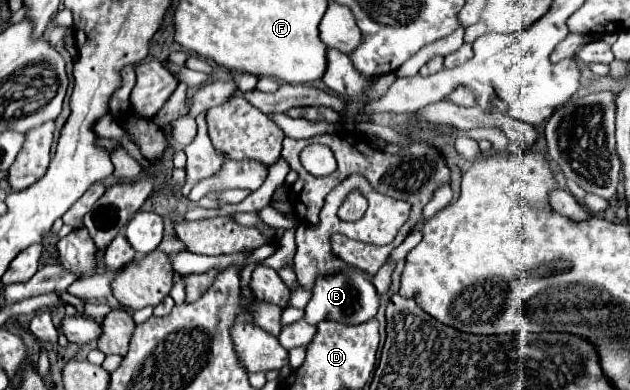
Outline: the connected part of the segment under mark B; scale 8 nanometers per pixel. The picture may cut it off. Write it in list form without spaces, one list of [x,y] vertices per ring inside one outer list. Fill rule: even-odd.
[[[346,263],[346,269],[334,273],[334,275],[324,275],[316,277],[314,281],[314,295],[306,307],[306,321],[308,323],[318,323],[322,319],[334,319],[334,321],[344,321],[350,325],[364,323],[376,315],[376,287],[372,281],[366,277],[366,273],[350,263]]]

